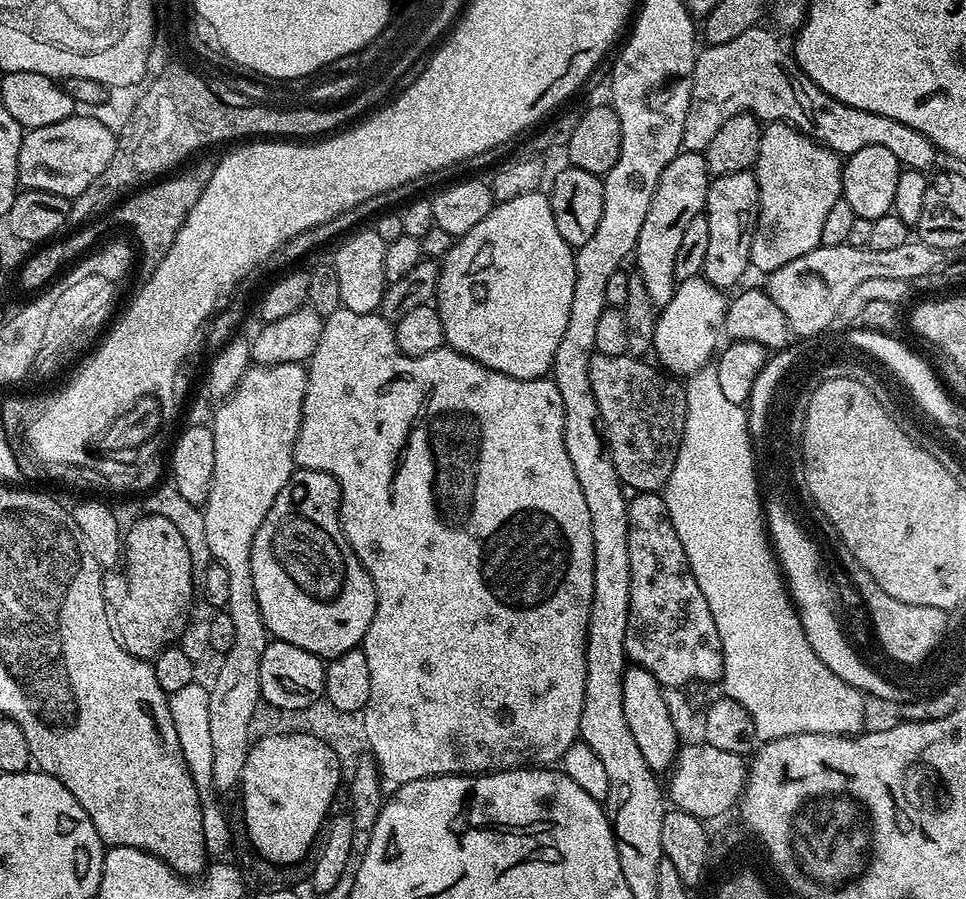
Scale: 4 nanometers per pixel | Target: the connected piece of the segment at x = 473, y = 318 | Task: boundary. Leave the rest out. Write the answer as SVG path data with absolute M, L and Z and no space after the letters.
M537 190L497 203L474 230L459 237L440 264L434 297L447 347L490 370L498 370L498 374L519 380L549 375L554 350L558 350L566 322L570 322L570 302L574 299L574 248L558 234L552 201L542 193Z

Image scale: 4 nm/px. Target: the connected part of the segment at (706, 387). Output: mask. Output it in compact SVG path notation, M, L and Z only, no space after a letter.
M715 367L699 369L686 380L686 422L684 437L674 462L674 470L662 489L670 522L688 556L694 578L714 614L724 655L723 695L738 702L753 718L755 739L760 742L794 734L846 736L865 727L865 693L842 682L818 658L803 633L797 607L785 585L762 511L762 492L757 485L758 464L748 433L748 413L722 395Z

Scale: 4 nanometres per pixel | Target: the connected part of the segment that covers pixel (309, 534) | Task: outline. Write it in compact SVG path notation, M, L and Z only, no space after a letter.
M296 468L293 471L286 486L282 486L278 498L274 498L274 506L270 506L270 514L266 514L262 526L258 526L258 534L252 543L252 577L254 578L254 594L258 598L258 610L262 614L262 622L268 627L269 637L282 642L290 642L290 646L302 646L302 650L310 650L310 654L319 656L325 662L334 659L335 656L346 654L352 648L360 648L363 645L366 630L374 618L376 587L370 574L354 554L350 542L344 536L340 525L340 483L330 474L309 468Z

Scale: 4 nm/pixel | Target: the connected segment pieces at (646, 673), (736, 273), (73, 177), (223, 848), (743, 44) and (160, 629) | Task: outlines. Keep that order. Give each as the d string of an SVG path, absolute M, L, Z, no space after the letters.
M635 666L624 669L622 682L622 706L626 710L626 723L630 726L630 734L634 734L634 742L638 742L638 750L642 758L646 758L646 766L657 774L664 774L676 763L676 753L682 747L682 741L671 721L667 710L665 689L650 674L650 670L642 670Z
M755 171L735 172L725 176L715 177L709 183L708 197L704 203L703 215L708 217L710 222L710 243L706 249L706 262L704 263L703 277L718 289L735 289L740 279L744 276L744 271L750 268L750 242L758 222L760 213L760 195L758 194L758 182Z
M73 114L54 126L29 128L20 137L18 150L18 174L21 189L33 188L59 196L74 198L106 170L110 158L114 158L117 133L107 128L92 114Z
M193 683L190 686L182 686L182 690L171 693L168 698L170 706L170 718L174 718L174 730L178 730L178 746L182 750L182 758L190 770L190 778L194 786L200 792L200 805L202 806L202 836L206 842L206 850L209 857L224 858L228 852L228 847L232 844L232 828L228 825L228 820L224 817L224 812L220 809L217 793L213 791L214 782L214 745L210 738L210 694L202 686Z
M764 26L746 30L742 34L738 34L738 38L730 38L730 42L708 44L697 51L696 64L692 68L692 97L686 114L683 151L703 154L710 146L710 138L714 138L714 134L720 129L722 122L743 112L752 113L761 122L776 122L781 118L788 118L791 112L796 116L808 116L809 122L812 123L811 135L841 158L850 157L858 150L863 150L865 146L882 146L885 150L890 150L890 154L894 154L894 158L898 158L904 168L913 168L919 172L927 173L928 168L935 169L937 167L935 164L938 149L934 142L930 142L930 138L926 138L926 134L922 134L889 116L858 110L854 106L846 106L842 102L838 102L838 98L826 94L808 75L800 70L793 53L789 49L787 52L776 41L775 34L767 32Z
M146 515L131 521L132 529L127 529L124 536L124 550L122 553L123 567L128 567L128 573L125 576L112 576L109 575L104 581L104 601L108 603L109 622L112 631L115 632L116 637L120 639L120 644L130 654L141 658L154 658L163 648L171 648L179 641L180 636L183 634L184 628L187 626L188 611L194 603L194 596L192 596L192 587L194 581L192 579L192 558L194 555L193 549L188 549L188 536L183 536L178 532L178 526L166 517Z

